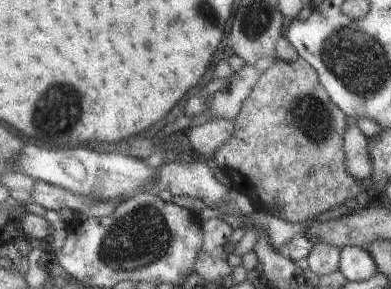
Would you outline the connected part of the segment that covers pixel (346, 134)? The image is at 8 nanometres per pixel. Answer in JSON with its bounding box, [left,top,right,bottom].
[341,124,371,183]

